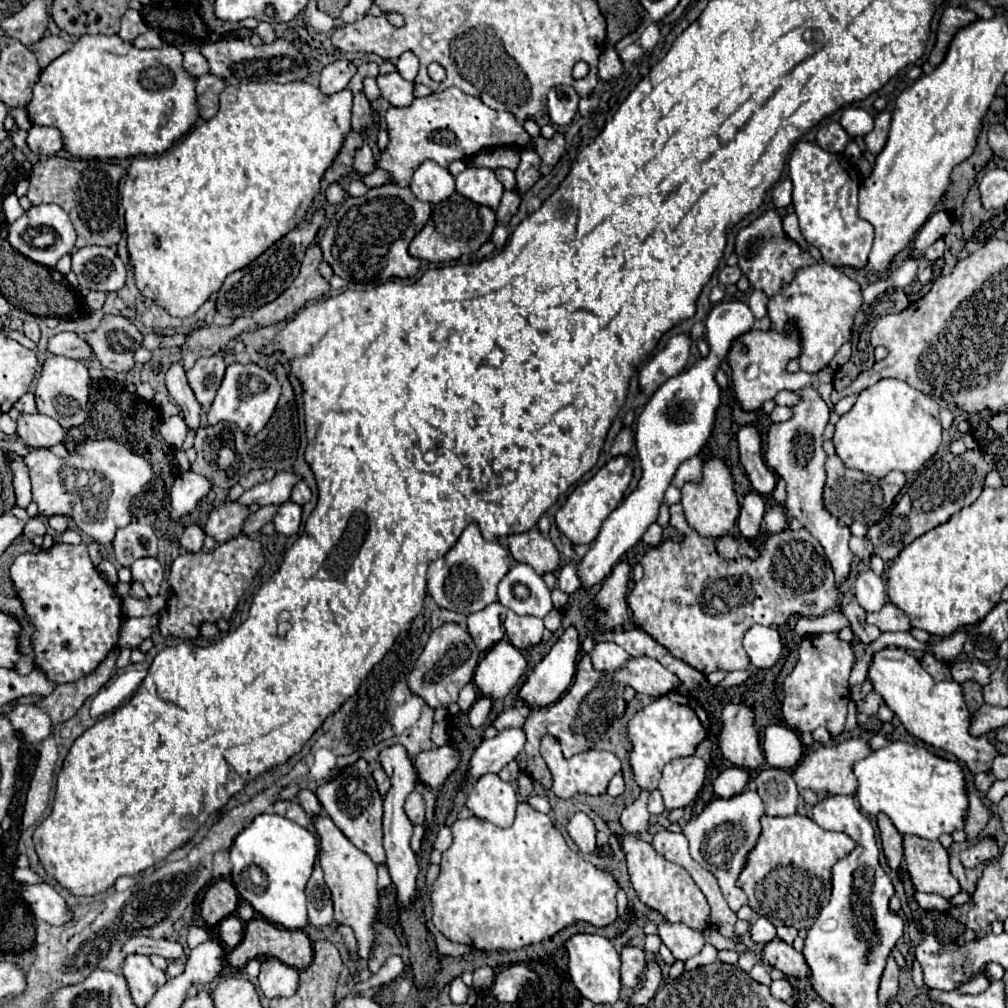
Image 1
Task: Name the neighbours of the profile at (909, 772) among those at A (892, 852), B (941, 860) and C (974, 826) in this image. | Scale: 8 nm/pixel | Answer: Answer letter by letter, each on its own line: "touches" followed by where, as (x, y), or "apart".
A: touches (891, 821)
B: touches (920, 837)
C: touches (966, 808)

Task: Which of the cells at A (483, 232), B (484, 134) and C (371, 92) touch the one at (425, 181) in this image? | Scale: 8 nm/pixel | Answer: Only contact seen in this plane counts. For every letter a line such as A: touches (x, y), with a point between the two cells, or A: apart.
A: touches (443, 200)
B: touches (424, 161)
C: apart

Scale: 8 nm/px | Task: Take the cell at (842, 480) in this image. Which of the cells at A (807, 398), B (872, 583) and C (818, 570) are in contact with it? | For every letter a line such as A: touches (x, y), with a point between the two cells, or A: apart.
A: touches (823, 497)
B: apart
C: apart

